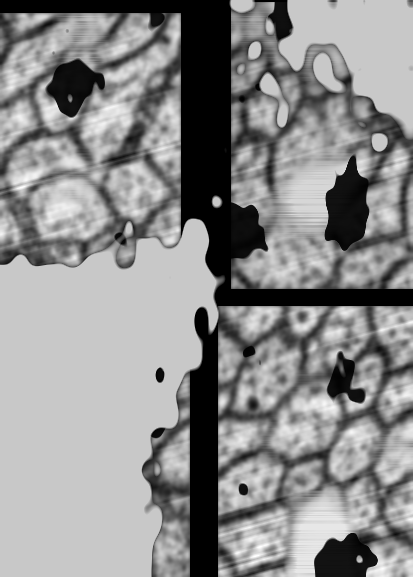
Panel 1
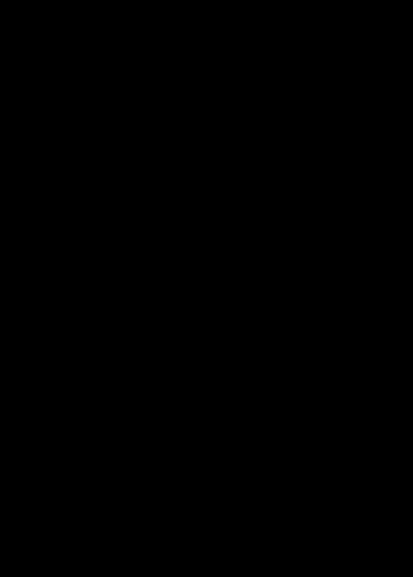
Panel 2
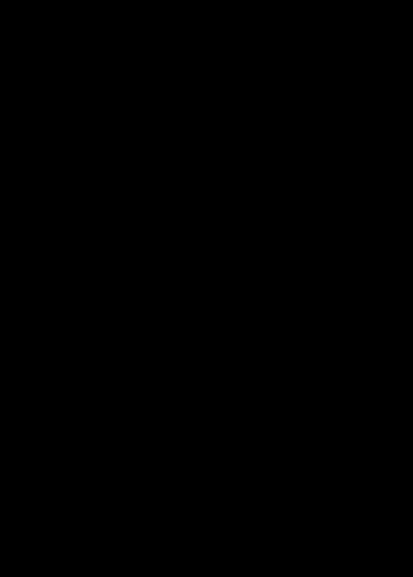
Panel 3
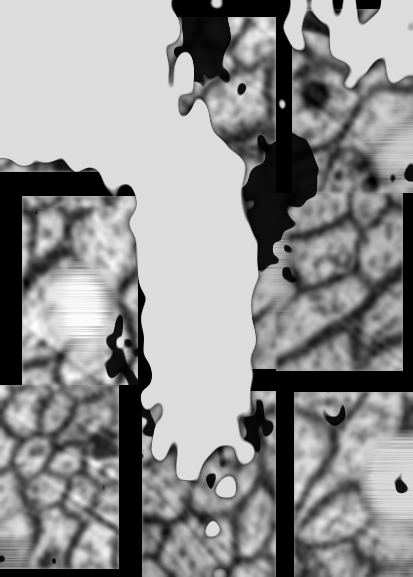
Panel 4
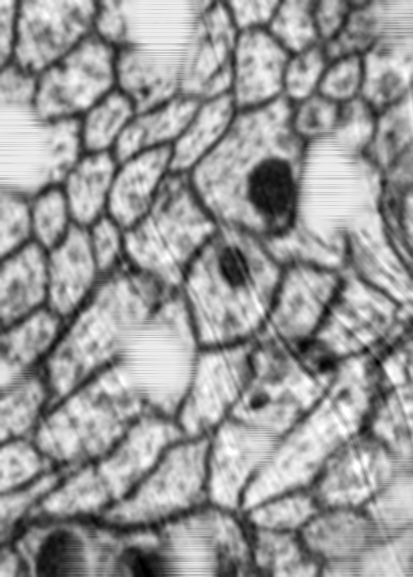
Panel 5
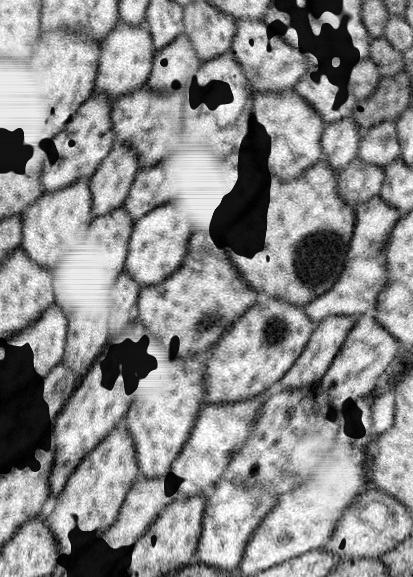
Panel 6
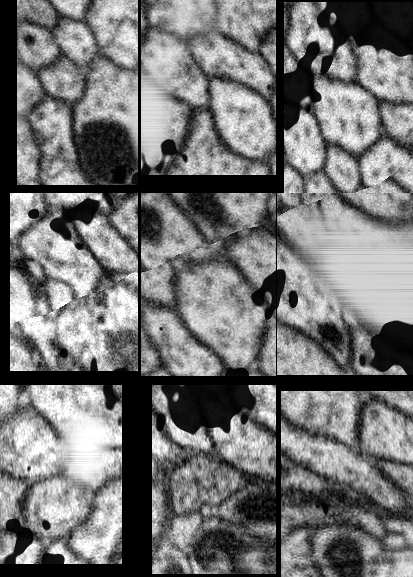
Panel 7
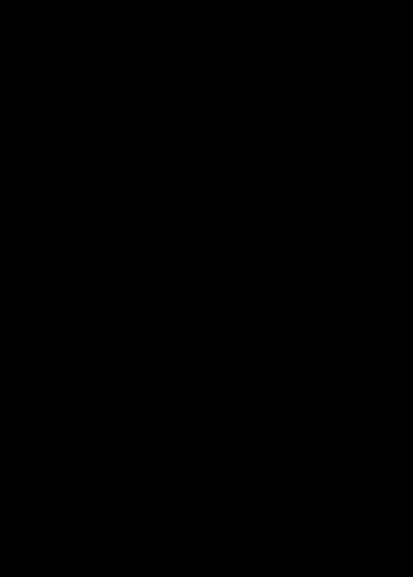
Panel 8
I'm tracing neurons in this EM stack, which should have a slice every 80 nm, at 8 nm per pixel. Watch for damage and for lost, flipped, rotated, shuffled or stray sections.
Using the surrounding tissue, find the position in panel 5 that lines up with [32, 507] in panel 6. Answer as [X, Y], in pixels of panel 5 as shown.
[10, 436]

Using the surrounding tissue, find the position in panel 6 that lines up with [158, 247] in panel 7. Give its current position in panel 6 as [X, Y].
[255, 368]

